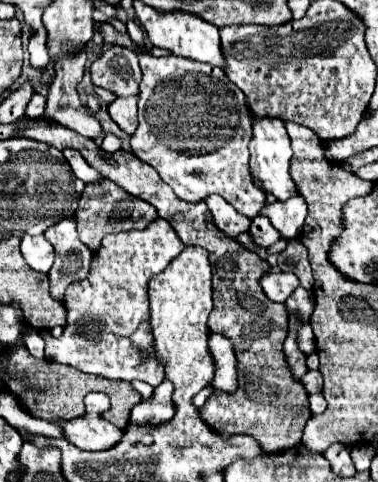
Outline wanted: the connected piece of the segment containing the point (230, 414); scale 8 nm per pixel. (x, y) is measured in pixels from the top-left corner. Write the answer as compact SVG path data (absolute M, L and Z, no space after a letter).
M22 117L18 123L22 123L22 135L24 137L32 137L32 139L50 143L56 149L72 147L72 149L80 151L82 157L102 177L118 183L130 195L134 195L134 197L138 197L142 201L148 201L156 209L158 217L166 219L172 225L172 229L176 231L176 235L180 237L180 241L184 245L200 245L200 247L208 249L208 259L210 259L210 265L212 265L212 291L214 291L214 297L212 297L214 309L210 313L208 327L210 327L212 333L220 333L220 335L224 335L226 339L232 341L232 347L234 347L234 353L236 353L236 363L238 363L238 389L234 393L224 393L224 391L214 389L214 393L206 399L204 407L200 409L200 417L220 437L240 435L240 433L254 437L262 451L276 453L276 451L294 447L294 443L300 443L304 425L306 425L306 421L308 421L308 417L312 413L308 409L308 393L306 393L302 383L296 383L292 379L290 367L286 367L286 359L284 359L284 353L282 353L282 343L284 343L284 339L288 335L286 307L282 303L272 303L258 285L258 279L264 273L268 273L268 263L260 261L260 257L256 253L246 251L236 239L222 235L222 231L218 231L218 227L214 227L214 223L210 219L210 211L206 207L206 201L186 203L186 201L178 199L178 195L174 195L174 191L160 179L160 175L150 165L146 165L138 157L134 157L132 153L116 151L114 155L108 157L100 147L96 147L96 143L92 139L82 139L82 135L74 135L74 131L70 131L66 127L50 127L50 123L38 123L36 119L28 119L28 117Z

